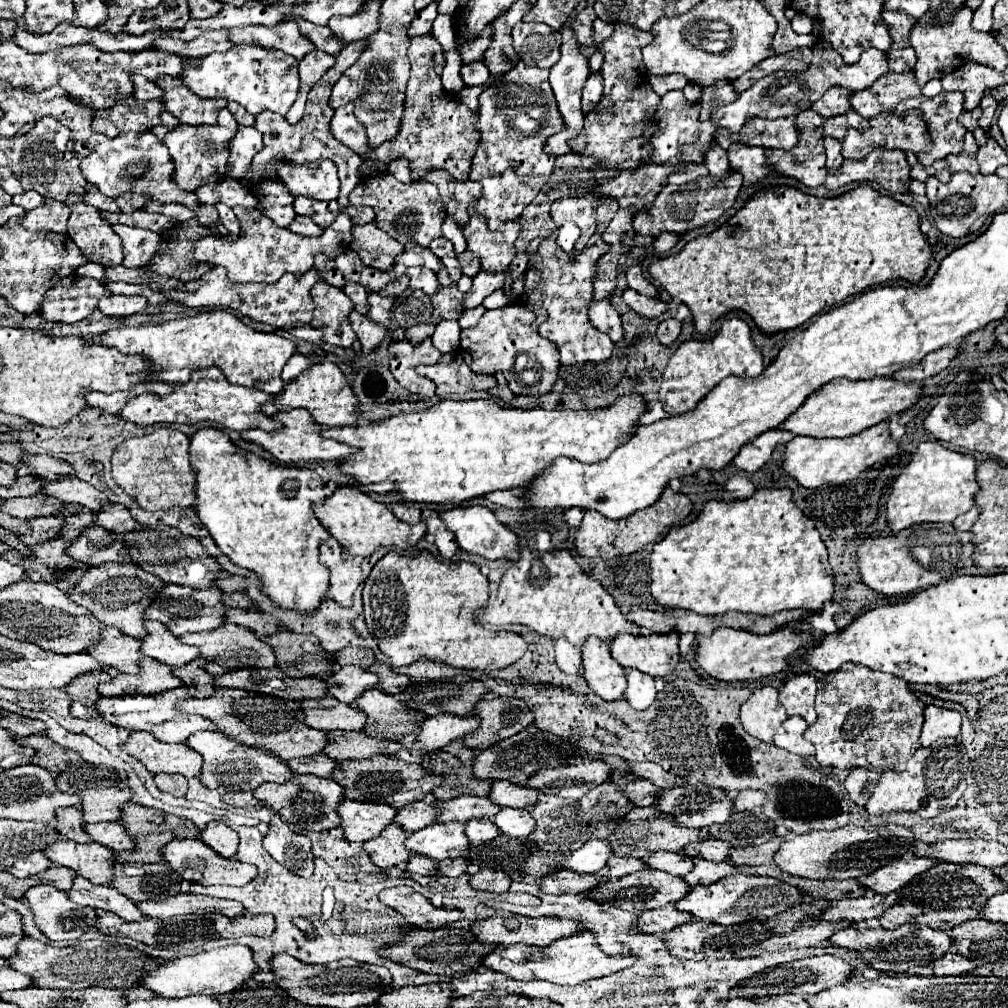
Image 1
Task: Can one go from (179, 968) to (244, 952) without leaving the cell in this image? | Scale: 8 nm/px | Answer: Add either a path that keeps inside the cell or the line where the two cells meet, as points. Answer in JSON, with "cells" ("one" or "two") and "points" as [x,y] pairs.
{"cells":"one","points":[[211,962]]}

